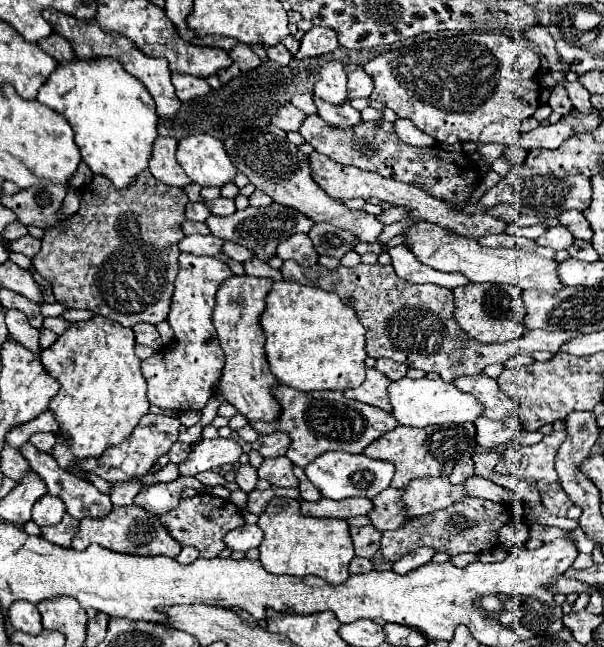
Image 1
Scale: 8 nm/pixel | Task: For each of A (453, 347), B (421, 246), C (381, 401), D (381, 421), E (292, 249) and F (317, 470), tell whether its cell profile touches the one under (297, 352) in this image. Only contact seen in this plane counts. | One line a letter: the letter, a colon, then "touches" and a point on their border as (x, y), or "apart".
A: touches (341, 300)
B: apart
C: touches (360, 384)
D: touches (309, 391)
E: apart
F: apart

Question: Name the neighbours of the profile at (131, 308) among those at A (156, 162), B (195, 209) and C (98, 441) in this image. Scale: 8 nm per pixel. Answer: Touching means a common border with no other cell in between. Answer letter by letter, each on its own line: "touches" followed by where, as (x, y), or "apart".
A: touches (163, 182)
B: touches (185, 210)
C: touches (113, 321)

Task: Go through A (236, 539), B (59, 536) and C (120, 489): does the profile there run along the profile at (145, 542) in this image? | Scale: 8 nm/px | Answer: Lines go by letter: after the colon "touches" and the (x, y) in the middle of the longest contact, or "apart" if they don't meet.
A: apart
B: touches (74, 534)
C: touches (123, 505)

